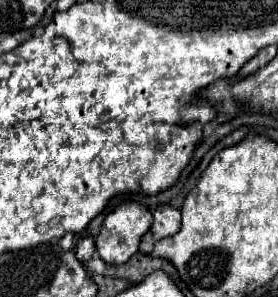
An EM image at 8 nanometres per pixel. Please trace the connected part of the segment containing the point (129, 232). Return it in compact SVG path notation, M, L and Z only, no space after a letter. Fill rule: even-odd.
M124 202L106 214L96 250L106 264L124 264L138 252L140 238L150 230L152 214L138 202Z

